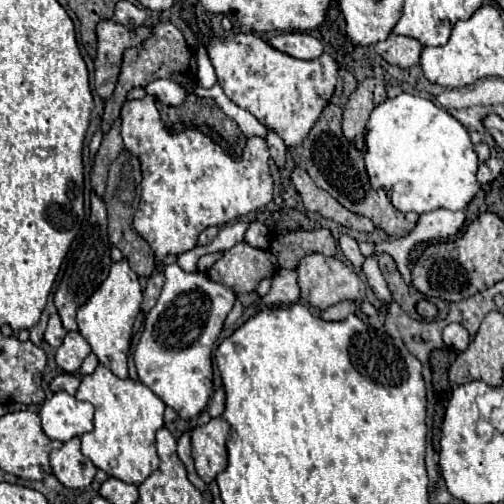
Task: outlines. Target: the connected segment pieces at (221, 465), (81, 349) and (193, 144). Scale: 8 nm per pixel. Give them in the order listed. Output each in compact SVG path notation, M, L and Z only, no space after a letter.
M212 418L208 424L194 428L192 432L192 458L198 476L210 484L228 466L226 438L230 424L222 418Z
M68 332L60 348L56 350L56 364L66 372L76 372L82 360L90 354L90 344L80 332Z
M150 96L142 100L126 100L120 118L124 148L140 160L142 168L142 196L134 214L134 228L150 244L160 272L164 272L164 258L168 254L184 254L192 250L196 246L198 234L208 226L224 226L238 216L246 216L265 207L272 200L274 180L270 176L270 154L264 138L248 138L242 158L232 160L216 142L212 142L198 128L182 130L180 134L170 134L160 120L156 100Z

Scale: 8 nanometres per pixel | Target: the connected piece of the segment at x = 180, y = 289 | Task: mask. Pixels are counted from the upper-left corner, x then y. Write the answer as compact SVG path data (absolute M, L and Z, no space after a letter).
M178 264L166 266L166 284L156 306L146 314L144 332L134 352L140 382L184 420L194 420L206 408L212 384L212 348L224 320L234 306L236 292L212 282L206 274L184 272Z

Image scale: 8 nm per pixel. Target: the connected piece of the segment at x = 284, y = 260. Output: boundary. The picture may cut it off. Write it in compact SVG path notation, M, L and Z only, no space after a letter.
M296 230L284 236L278 236L270 242L272 254L278 258L280 268L294 270L298 262L312 252L320 252L324 256L336 254L336 240L330 230Z

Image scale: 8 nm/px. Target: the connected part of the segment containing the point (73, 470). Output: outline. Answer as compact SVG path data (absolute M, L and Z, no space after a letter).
M74 436L72 440L64 442L62 448L50 452L50 464L54 476L68 488L86 488L92 484L96 466L90 458L80 452L80 438Z

